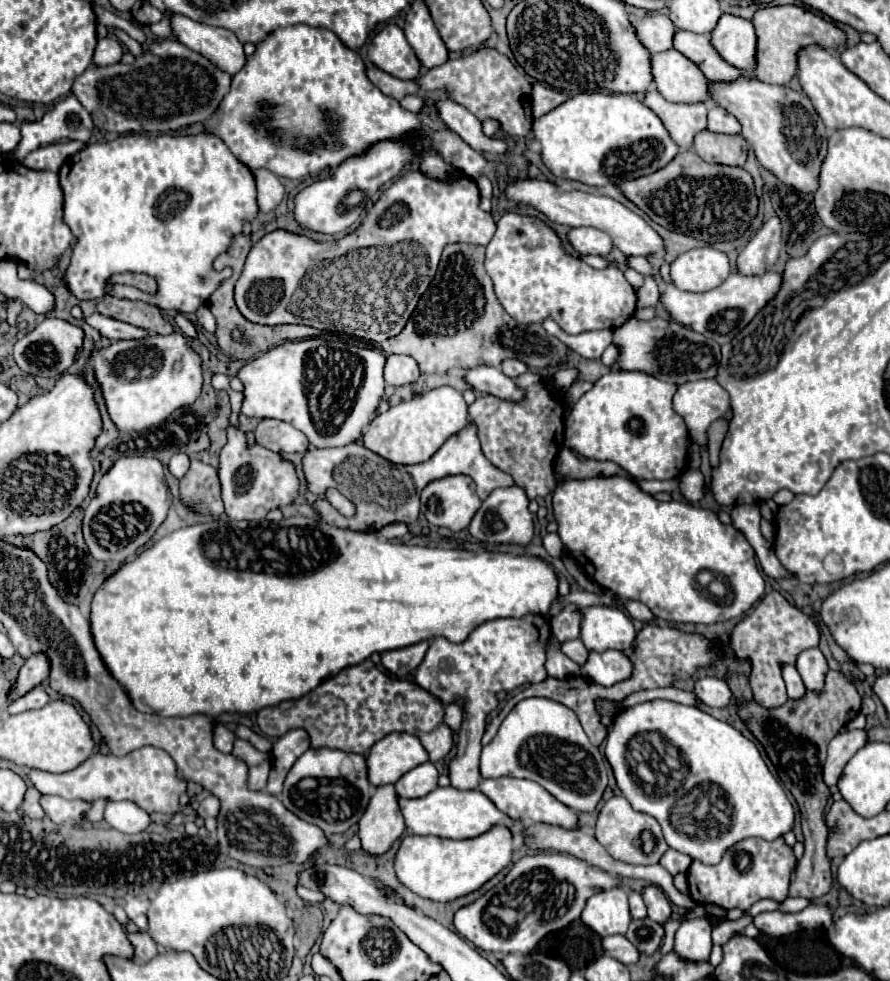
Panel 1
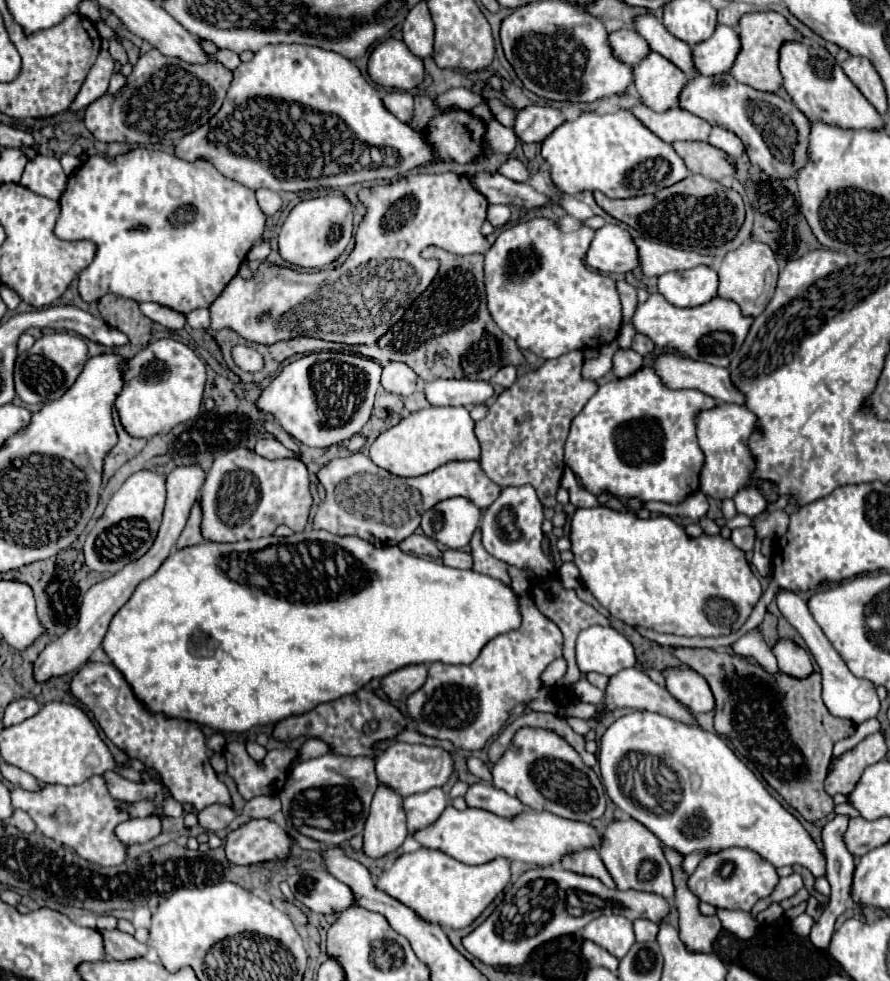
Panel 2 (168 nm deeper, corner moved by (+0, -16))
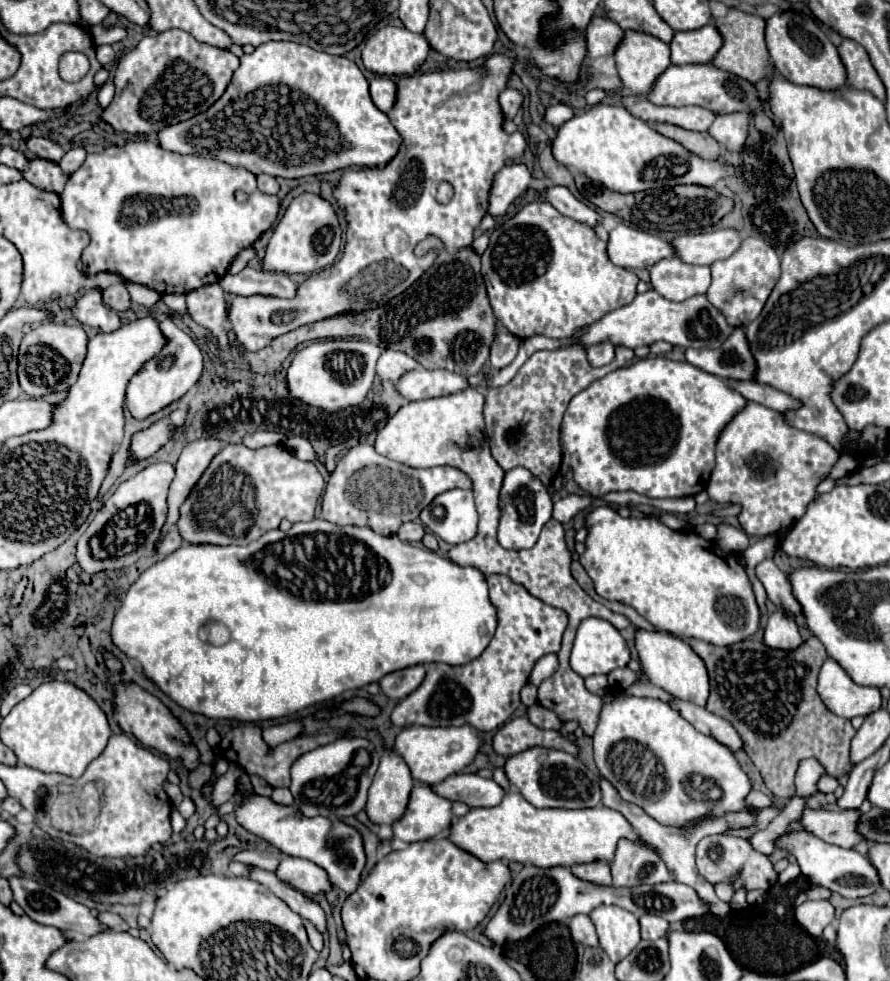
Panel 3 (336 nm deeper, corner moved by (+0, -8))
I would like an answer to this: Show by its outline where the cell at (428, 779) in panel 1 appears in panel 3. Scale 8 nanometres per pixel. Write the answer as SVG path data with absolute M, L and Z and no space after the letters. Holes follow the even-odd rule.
M415 786L411 790L411 798L407 804L407 810L403 818L393 822L393 836L403 840L403 842L419 842L419 840L429 840L435 834L447 830L453 824L453 812L451 812L451 802L437 796L429 786Z

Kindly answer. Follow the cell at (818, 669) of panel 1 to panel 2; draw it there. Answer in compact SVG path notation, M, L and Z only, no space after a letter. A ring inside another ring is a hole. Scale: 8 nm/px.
M787 638L777 640L777 644L773 646L773 654L779 662L779 670L785 672L787 676L797 676L799 680L803 680L805 676L813 674L811 656L793 640L787 640Z

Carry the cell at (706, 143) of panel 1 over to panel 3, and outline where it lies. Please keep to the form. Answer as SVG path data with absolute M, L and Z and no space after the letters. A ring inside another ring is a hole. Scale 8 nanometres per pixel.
M653 124L653 128L659 134L683 144L695 156L701 156L707 160L721 158L721 148L719 148L717 140L713 140L713 136L707 132L691 132L681 126L673 126L673 124Z

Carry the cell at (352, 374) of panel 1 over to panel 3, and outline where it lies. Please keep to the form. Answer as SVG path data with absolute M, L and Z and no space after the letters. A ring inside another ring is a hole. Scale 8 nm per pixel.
M359 338L313 342L301 352L297 352L295 360L287 370L289 394L293 398L303 400L309 406L317 406L325 410L327 414L341 408L357 406L365 400L373 384L375 364L379 354L381 354L381 348L377 344L369 340L359 340Z

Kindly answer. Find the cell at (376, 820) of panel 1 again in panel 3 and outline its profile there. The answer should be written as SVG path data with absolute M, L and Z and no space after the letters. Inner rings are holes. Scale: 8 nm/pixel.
M385 750L365 806L371 822L391 824L395 818L401 818L407 808L411 788L413 778L405 760L397 752Z

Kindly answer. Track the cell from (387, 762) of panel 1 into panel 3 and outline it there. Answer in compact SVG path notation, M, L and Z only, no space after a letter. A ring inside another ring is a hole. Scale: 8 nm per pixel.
M469 724L449 726L449 728L409 726L409 728L401 730L401 734L395 740L393 750L403 756L403 760L411 768L411 774L415 780L425 782L425 784L437 784L437 782L445 780L447 776L457 774L465 766L469 766L475 760L481 744L483 744L483 740L481 740L479 732Z

